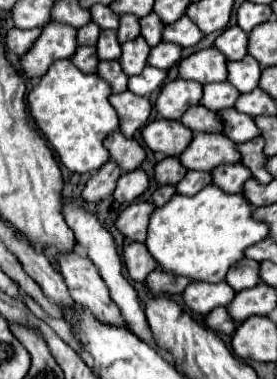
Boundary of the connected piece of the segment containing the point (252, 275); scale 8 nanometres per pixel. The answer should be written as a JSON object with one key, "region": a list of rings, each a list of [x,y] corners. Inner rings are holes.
{"region":[[[243,259],[243,261],[237,261],[225,281],[235,289],[235,291],[243,291],[243,289],[249,289],[249,287],[255,287],[259,283],[259,263],[253,261],[253,259]]]}

